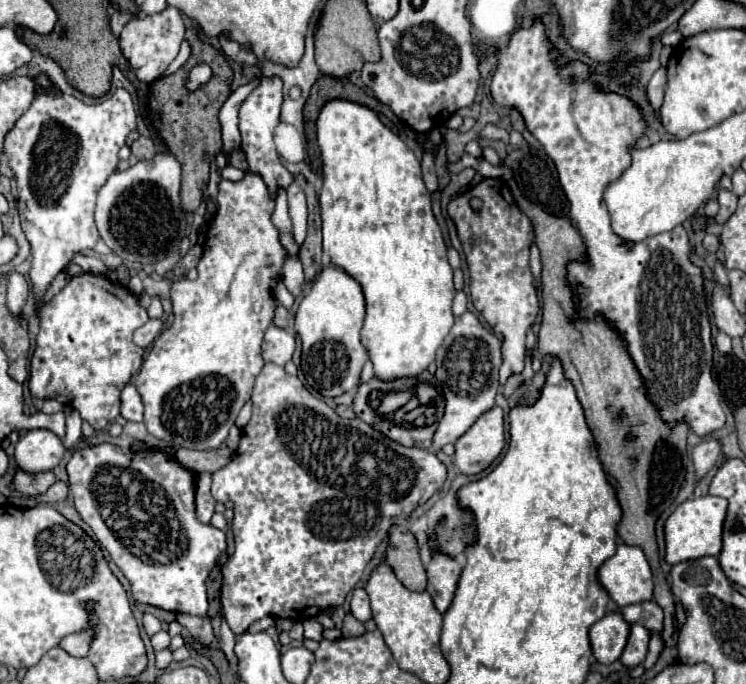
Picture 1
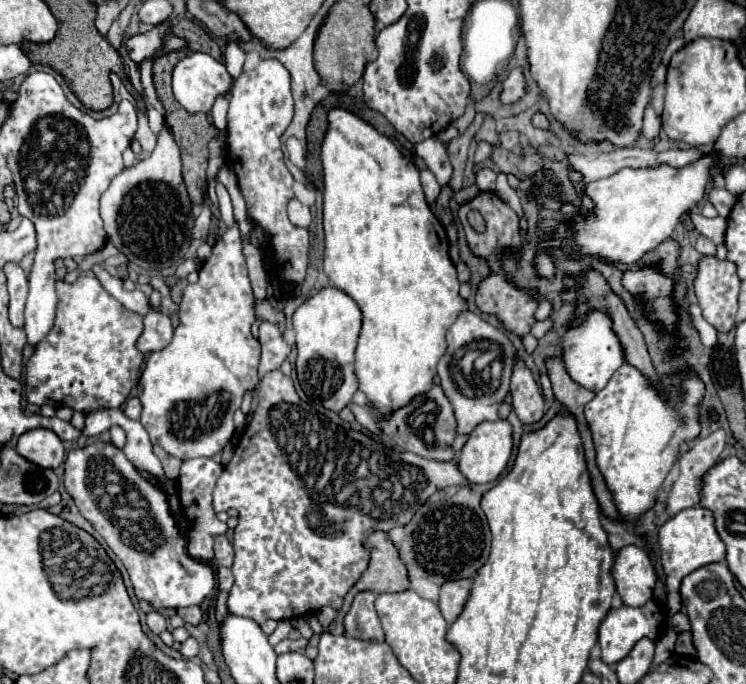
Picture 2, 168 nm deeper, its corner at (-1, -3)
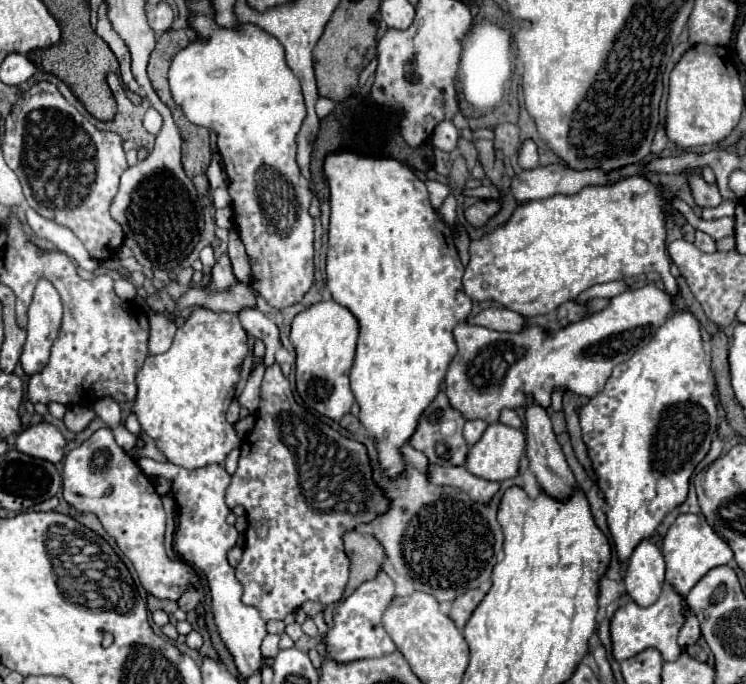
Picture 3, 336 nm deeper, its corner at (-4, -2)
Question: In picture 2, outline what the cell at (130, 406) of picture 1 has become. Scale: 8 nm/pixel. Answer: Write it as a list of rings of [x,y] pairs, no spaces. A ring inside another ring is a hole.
[[[130,397],[126,401],[126,409],[124,409],[124,415],[128,419],[140,419],[140,411],[142,411],[142,405],[140,405],[140,399],[138,397]]]

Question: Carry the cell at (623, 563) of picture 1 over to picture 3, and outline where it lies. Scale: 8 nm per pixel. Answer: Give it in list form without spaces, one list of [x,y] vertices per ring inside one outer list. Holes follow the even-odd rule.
[[[651,540],[639,542],[629,558],[623,578],[627,594],[639,606],[651,606],[661,594],[663,580],[665,580],[665,562],[661,550]]]

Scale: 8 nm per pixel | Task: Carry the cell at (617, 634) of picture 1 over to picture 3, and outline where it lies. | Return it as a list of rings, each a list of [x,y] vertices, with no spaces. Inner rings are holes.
[[[665,584],[659,600],[647,608],[637,606],[635,602],[629,602],[623,608],[619,608],[613,614],[611,626],[609,626],[611,642],[613,642],[613,658],[617,662],[623,662],[623,660],[639,654],[645,648],[657,648],[661,652],[663,660],[675,660],[681,654],[681,648],[677,644],[677,634],[685,622],[683,610],[685,610],[685,602],[671,588],[671,584]]]

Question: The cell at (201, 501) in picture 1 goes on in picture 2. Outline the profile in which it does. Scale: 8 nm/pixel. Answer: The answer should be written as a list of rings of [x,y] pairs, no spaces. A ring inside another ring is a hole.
[[[226,535],[216,537],[214,553],[216,553],[216,563],[218,565],[224,565],[224,567],[230,567],[232,565],[232,561],[234,561],[234,549],[232,549],[230,541],[226,539]]]

